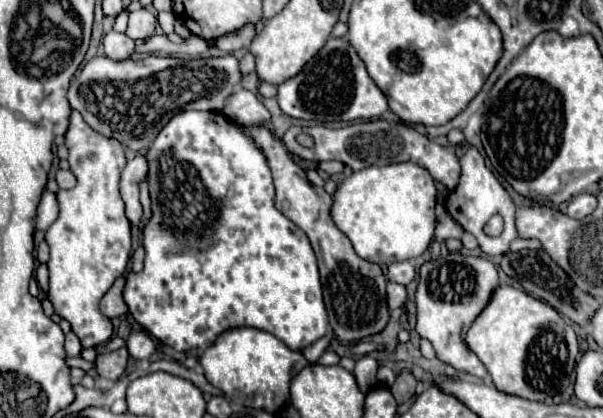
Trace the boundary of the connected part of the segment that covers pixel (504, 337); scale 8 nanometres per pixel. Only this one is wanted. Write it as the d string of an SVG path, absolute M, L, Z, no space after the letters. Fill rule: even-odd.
M499 286L493 292L489 308L477 316L465 340L485 364L497 388L537 402L561 394L569 386L579 354L573 328L549 304L513 286Z

